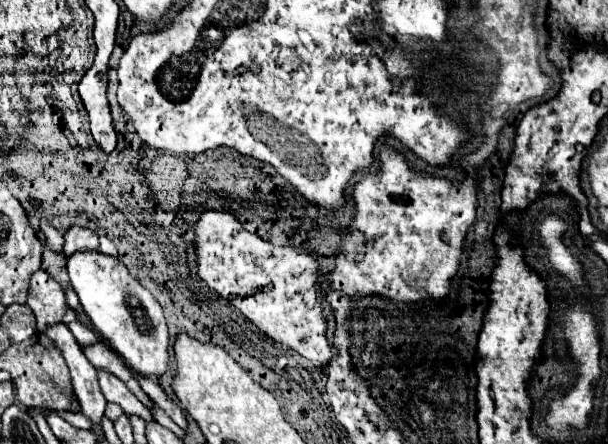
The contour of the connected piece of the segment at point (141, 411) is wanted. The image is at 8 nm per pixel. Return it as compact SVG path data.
M96 369L98 373L98 383L100 383L100 389L106 397L108 403L116 403L124 409L124 413L132 413L132 415L140 415L144 421L152 421L148 409L128 391L128 387L112 373L104 371L104 369Z

